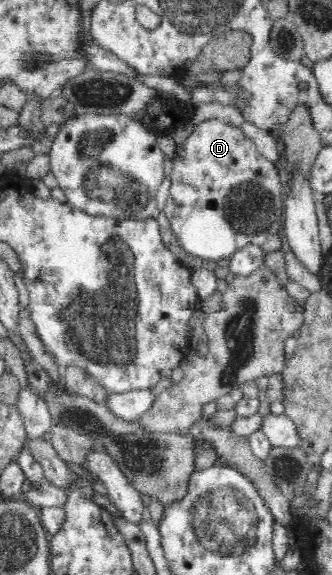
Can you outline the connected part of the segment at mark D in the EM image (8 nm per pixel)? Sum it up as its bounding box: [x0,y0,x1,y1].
[164,118,284,262]

